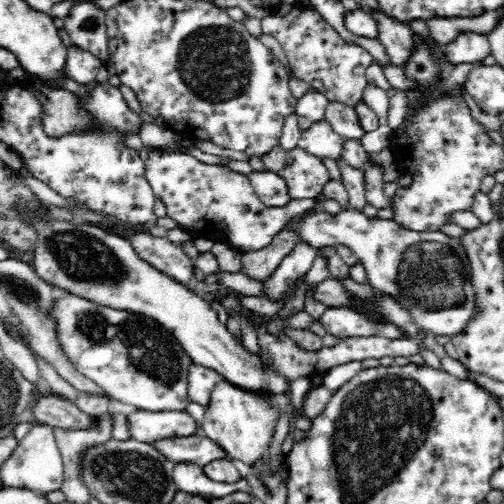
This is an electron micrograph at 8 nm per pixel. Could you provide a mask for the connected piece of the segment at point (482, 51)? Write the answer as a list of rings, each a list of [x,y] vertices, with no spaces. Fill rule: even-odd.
[[[461,32],[446,46],[445,52],[455,66],[466,62],[478,64],[491,54],[491,45],[485,34]]]

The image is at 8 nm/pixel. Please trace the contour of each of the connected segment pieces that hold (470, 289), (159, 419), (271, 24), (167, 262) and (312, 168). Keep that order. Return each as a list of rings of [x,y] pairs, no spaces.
[[[356,208],[340,211],[331,215],[324,210],[316,212],[306,218],[295,217],[288,222],[290,227],[298,229],[302,238],[312,246],[325,248],[336,246],[338,249],[348,247],[359,259],[359,264],[367,272],[369,284],[376,290],[382,291],[392,297],[404,308],[408,309],[418,328],[436,336],[454,337],[464,333],[471,324],[470,320],[478,314],[476,291],[472,285],[472,267],[468,260],[468,253],[460,239],[450,237],[440,232],[416,232],[412,229],[402,228],[395,220],[381,220],[378,217],[366,216]]]
[[[136,409],[125,416],[129,438],[144,444],[154,444],[158,440],[180,438],[201,433],[200,426],[186,410],[164,410],[148,412]]]
[[[271,6],[271,14],[268,14],[264,20],[261,20],[263,34],[274,36],[280,43],[284,55],[288,60],[288,65],[294,76],[300,81],[308,83],[310,87],[315,87],[321,94],[326,96],[328,101],[338,100],[348,107],[356,107],[356,104],[363,100],[364,90],[368,86],[368,80],[365,78],[366,68],[375,63],[375,59],[364,48],[362,41],[346,41],[339,32],[316,12],[314,8],[298,8],[290,10],[286,16],[274,16],[274,6]]]
[[[144,231],[135,233],[129,241],[132,250],[156,270],[185,285],[194,280],[194,263],[182,247],[174,245],[166,238],[156,237]]]
[[[300,147],[286,153],[285,167],[278,174],[286,182],[290,201],[314,199],[331,181],[320,157]]]

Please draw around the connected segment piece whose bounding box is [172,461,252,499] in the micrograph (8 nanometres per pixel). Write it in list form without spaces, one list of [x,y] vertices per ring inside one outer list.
[[[191,462],[175,463],[172,478],[178,491],[190,494],[206,495],[206,498],[222,498],[232,492],[251,494],[252,487],[246,479],[238,479],[232,484],[220,484],[212,482],[203,471],[203,467]]]

